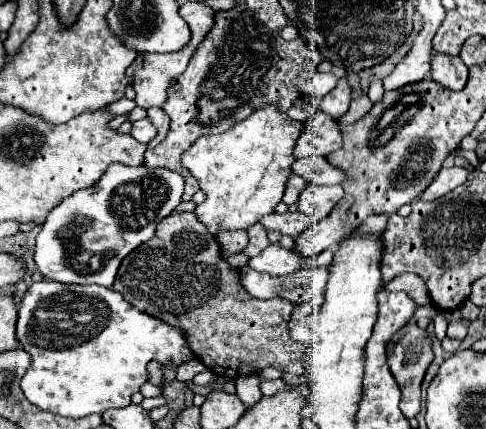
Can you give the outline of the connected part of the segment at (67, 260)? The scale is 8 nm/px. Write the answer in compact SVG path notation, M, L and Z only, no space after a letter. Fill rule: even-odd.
M112 164L96 186L68 196L50 210L42 232L36 238L34 262L48 280L64 284L100 284L110 288L122 258L152 238L156 224L174 212L182 194L184 180L176 172ZM78 252L88 254L80 254L80 258L76 258ZM84 256L100 256L102 268L98 272L84 270Z

